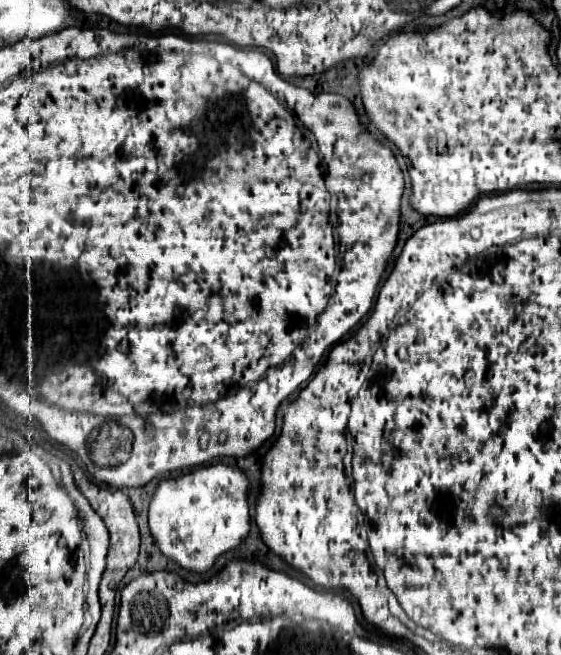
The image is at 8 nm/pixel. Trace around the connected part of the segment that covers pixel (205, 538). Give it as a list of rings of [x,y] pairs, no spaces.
[[[216,463],[216,465],[200,467],[176,479],[164,479],[156,485],[154,495],[150,499],[150,507],[148,507],[150,533],[164,557],[174,559],[180,567],[188,571],[206,573],[208,569],[212,569],[212,565],[222,553],[240,547],[242,541],[250,535],[248,495],[250,495],[250,481],[246,473],[236,465]]]

